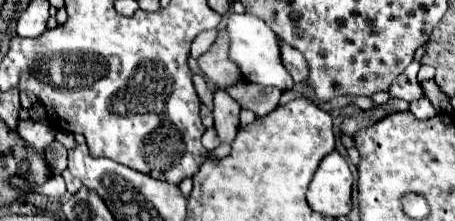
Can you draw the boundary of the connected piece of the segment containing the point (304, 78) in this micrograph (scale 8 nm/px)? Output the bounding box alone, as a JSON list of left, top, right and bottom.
[280,42,308,84]

